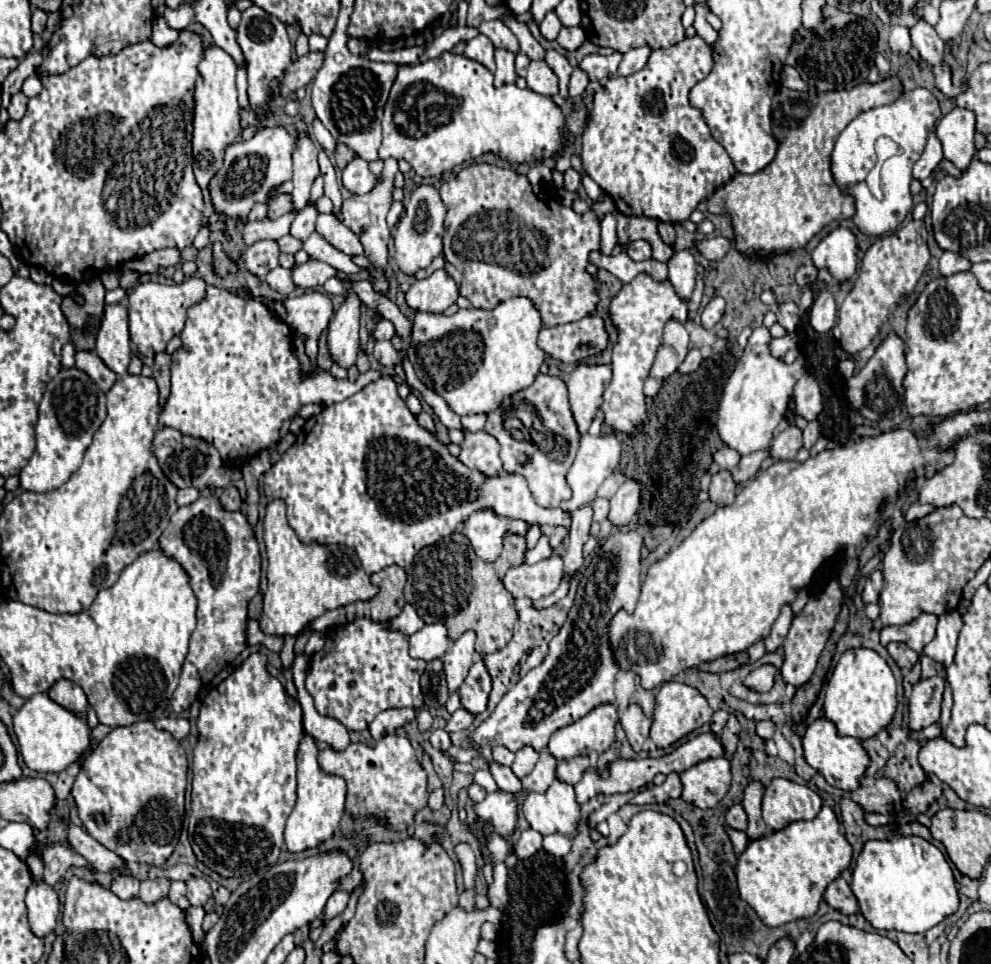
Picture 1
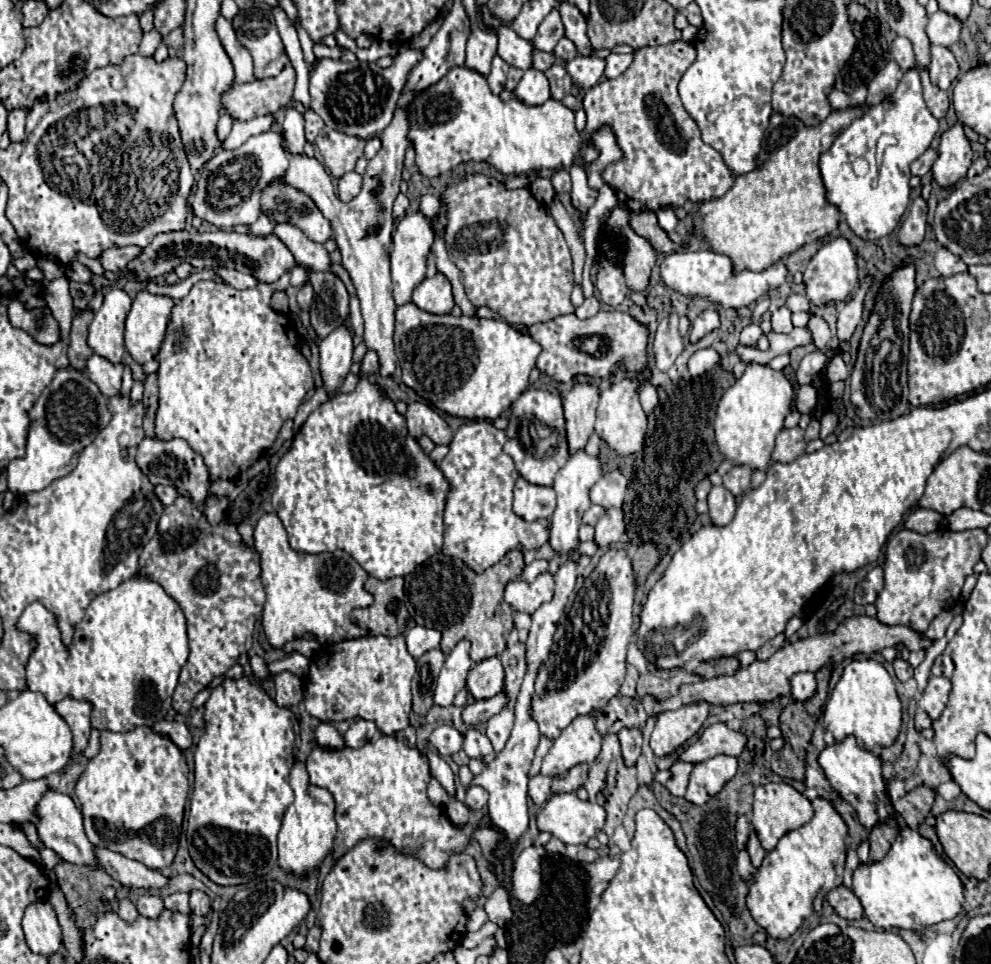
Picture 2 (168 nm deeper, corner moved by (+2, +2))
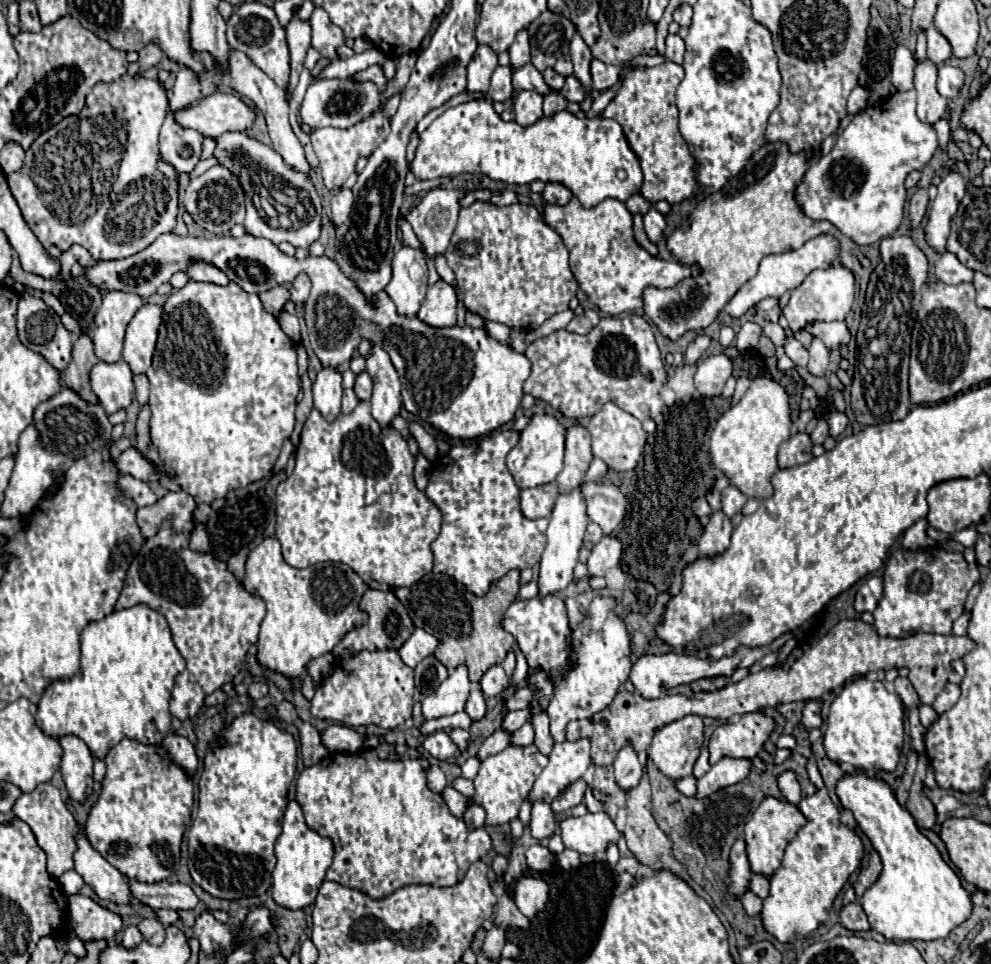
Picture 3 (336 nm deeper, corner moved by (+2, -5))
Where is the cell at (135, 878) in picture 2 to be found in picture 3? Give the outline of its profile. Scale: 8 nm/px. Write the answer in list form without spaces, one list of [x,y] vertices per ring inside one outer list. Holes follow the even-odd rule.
[[[128,879],[128,887],[140,903],[150,905],[152,909],[166,907],[182,911],[182,909],[194,909],[198,905],[198,897],[194,895],[194,891],[182,883],[168,883],[168,881],[142,883],[138,879]]]

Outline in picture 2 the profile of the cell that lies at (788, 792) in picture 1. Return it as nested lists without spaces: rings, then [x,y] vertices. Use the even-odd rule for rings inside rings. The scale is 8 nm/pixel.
[[[780,782],[780,784],[762,784],[754,792],[754,804],[752,804],[752,826],[754,832],[762,844],[764,850],[774,850],[776,842],[790,830],[800,828],[812,818],[814,810],[808,798],[804,798],[800,792],[796,792],[792,786]]]

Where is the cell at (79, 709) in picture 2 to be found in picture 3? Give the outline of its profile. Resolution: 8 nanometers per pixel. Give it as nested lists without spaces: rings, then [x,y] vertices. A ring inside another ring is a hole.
[[[62,735],[60,745],[64,749],[60,771],[68,795],[76,801],[84,801],[92,791],[92,753],[88,745],[76,735]]]

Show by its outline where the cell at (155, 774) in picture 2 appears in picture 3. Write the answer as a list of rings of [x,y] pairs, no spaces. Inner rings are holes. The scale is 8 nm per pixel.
[[[120,741],[106,755],[102,791],[86,819],[92,847],[122,875],[140,881],[164,881],[180,863],[180,843],[194,805],[194,785],[160,745]]]

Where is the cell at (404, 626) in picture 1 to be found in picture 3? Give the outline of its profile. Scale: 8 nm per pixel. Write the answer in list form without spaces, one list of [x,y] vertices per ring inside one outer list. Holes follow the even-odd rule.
[[[266,537],[250,551],[242,583],[246,591],[262,597],[266,603],[266,617],[260,625],[258,661],[286,677],[300,677],[310,659],[330,653],[352,627],[368,621],[368,615],[358,607],[368,585],[352,569],[348,569],[346,581],[346,569],[336,563],[318,563],[312,569],[290,567],[280,553],[276,537]]]

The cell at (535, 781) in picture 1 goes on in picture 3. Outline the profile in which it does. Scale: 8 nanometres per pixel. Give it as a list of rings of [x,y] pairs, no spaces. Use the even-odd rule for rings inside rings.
[[[534,801],[532,805],[532,819],[530,819],[530,833],[536,839],[546,839],[554,833],[556,821],[550,805],[546,801]]]

